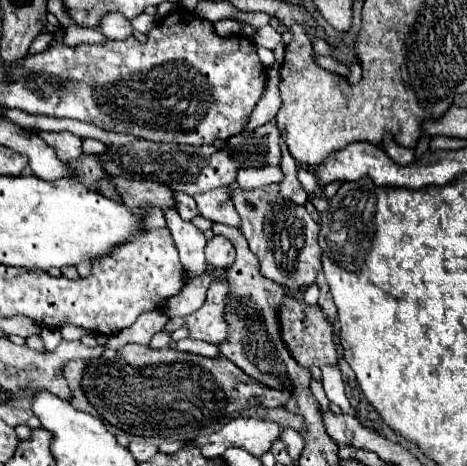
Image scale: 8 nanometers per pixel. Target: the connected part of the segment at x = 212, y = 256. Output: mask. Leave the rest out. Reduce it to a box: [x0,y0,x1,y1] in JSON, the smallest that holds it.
[205,236,235,268]

